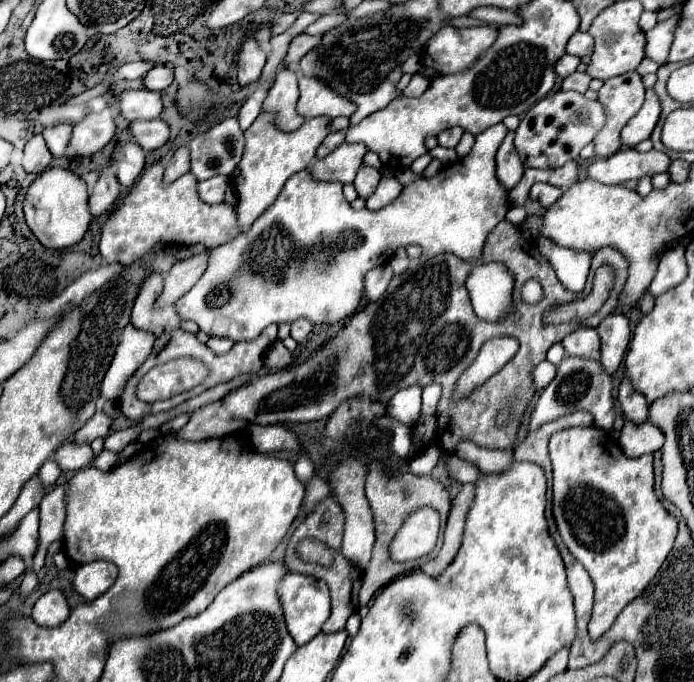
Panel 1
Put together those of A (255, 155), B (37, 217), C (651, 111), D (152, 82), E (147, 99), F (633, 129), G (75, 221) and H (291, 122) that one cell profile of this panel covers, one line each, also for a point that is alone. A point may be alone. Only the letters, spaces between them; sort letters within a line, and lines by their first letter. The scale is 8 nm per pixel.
A
B G
C F
D
E
H

